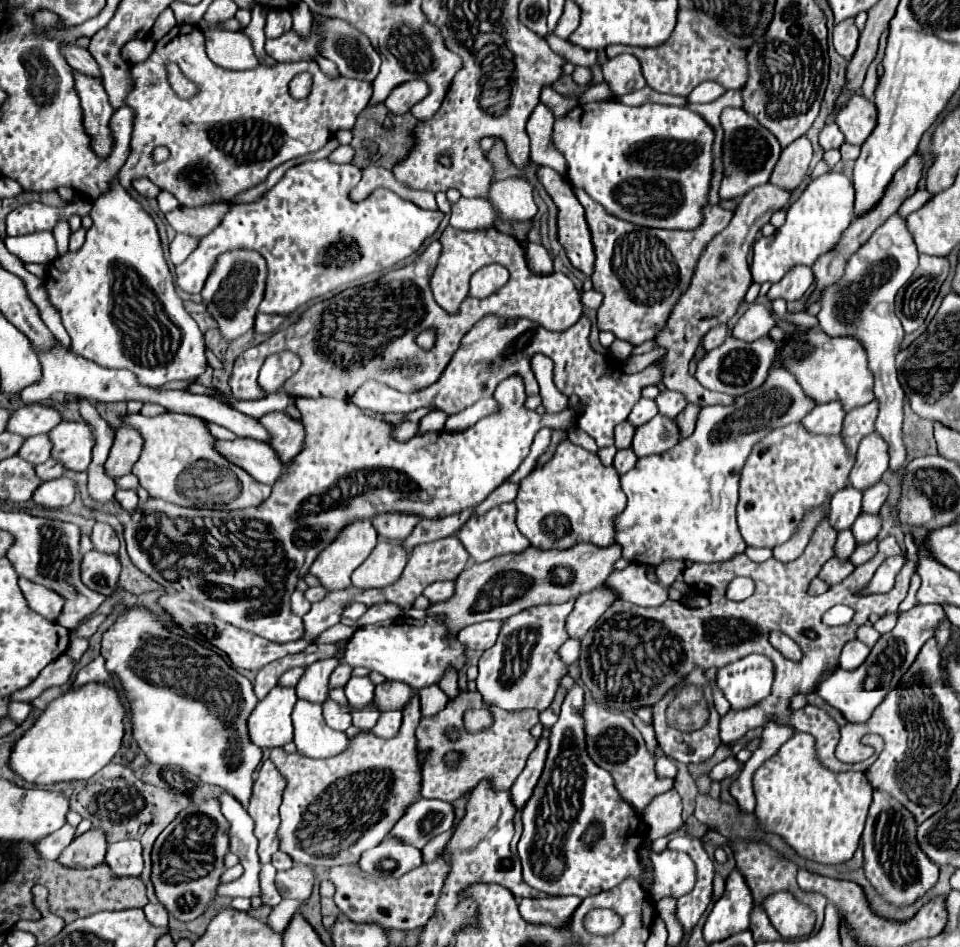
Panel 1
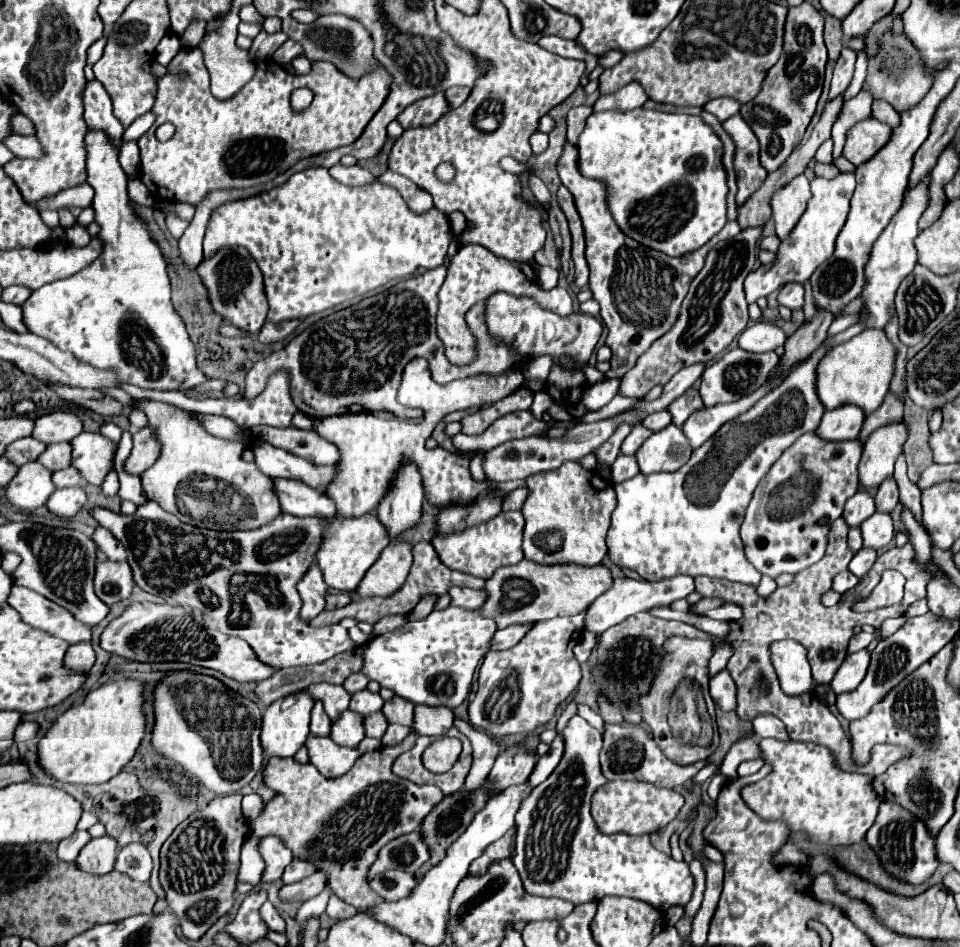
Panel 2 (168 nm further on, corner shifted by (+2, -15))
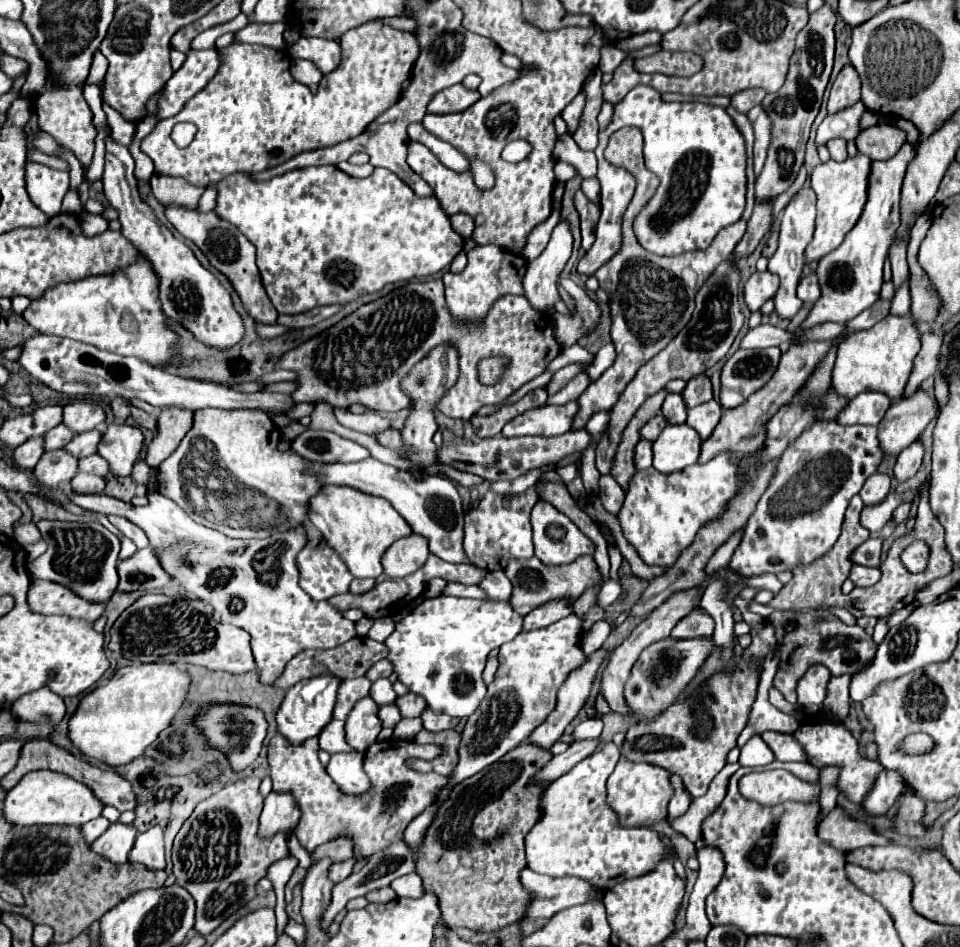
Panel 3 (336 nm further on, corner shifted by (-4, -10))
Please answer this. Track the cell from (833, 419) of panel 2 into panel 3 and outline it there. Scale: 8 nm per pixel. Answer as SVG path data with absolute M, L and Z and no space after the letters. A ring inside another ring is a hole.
M879 391L859 393L839 413L837 423L843 423L843 425L855 425L855 423L879 425L879 421L883 419L889 405L891 405L891 399L885 393L879 393Z

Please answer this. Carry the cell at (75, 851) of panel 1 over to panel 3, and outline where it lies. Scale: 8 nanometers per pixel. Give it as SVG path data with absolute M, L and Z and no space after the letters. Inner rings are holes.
M111 823L109 829L99 839L95 839L95 843L91 843L91 849L113 863L125 863L129 859L137 833L139 831L133 825Z

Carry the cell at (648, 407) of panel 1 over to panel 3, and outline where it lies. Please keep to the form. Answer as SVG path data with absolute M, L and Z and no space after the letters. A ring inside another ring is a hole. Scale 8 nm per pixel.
M669 393L661 413L667 417L669 423L685 423L687 419L687 407L683 403L683 397L679 393Z

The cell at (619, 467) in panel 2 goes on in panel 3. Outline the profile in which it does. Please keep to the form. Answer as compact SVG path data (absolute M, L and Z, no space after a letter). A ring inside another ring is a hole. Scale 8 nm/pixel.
M641 439L637 443L637 449L635 449L635 467L637 469L649 469L651 467L651 461L653 461L651 445L653 445L653 441L647 441L647 439Z

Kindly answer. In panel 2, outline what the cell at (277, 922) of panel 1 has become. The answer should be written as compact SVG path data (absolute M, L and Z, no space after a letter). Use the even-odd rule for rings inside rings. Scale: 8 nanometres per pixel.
M323 890L317 898L303 902L301 908L299 908L299 912L297 912L297 916L295 916L295 920L297 920L299 924L303 924L303 922L309 920L309 918L321 916L321 914L325 912L325 904L327 904L329 896L331 896L331 892L329 892L329 890Z

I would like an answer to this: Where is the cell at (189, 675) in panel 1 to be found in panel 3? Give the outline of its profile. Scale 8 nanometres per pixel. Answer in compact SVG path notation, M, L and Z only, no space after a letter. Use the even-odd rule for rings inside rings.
M235 705L209 707L195 719L195 725L207 735L207 741L211 743L211 747L217 747L219 751L227 753L229 763L235 773L243 771L257 759L257 755L261 751L261 743L267 733L267 721L259 709L235 707Z

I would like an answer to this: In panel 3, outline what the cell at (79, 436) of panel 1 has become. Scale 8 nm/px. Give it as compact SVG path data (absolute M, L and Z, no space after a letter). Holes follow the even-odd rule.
M109 425L103 443L99 443L99 455L109 461L113 475L131 475L133 465L143 449L143 433L137 425Z

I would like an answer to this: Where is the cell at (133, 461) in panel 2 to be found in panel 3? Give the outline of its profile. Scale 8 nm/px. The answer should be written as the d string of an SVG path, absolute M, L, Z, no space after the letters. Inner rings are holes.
M163 407L159 413L157 437L147 449L145 463L149 467L161 465L181 443L185 433L193 427L193 411L183 407Z

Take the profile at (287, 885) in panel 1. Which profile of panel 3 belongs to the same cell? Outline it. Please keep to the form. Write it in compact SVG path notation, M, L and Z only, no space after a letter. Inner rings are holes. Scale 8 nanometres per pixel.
M347 859L347 861L341 861L341 863L333 863L333 867L331 867L331 871L329 871L331 881L337 883L339 879L345 879L347 875L351 875L355 863L357 863L355 859Z

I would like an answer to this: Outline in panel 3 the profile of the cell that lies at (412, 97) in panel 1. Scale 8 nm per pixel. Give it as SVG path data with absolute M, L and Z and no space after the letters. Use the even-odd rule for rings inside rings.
M463 83L447 87L443 91L439 91L431 103L429 103L429 113L437 113L437 115L447 115L447 113L459 113L465 111L467 107L471 107L477 99L479 99L479 91L475 89L467 89Z

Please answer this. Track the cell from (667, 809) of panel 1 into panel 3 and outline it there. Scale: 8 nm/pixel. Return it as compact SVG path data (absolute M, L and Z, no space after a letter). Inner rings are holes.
M619 757L615 771L607 781L607 803L619 815L619 823L625 827L643 827L663 821L667 817L667 803L673 795L669 773L663 767L649 763L633 763L627 757ZM643 779L643 781L641 781Z

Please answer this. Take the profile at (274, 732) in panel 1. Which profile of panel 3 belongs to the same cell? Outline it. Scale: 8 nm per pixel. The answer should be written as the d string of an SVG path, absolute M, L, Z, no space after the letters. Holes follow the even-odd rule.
M333 677L329 687L315 697L313 703L305 703L299 697L303 683L291 687L277 711L279 733L289 739L291 745L299 745L309 737L315 737L333 719L333 707L337 701L337 689L341 679Z

